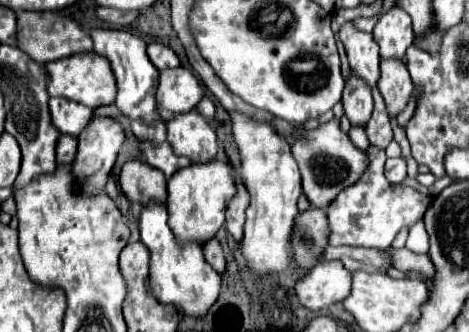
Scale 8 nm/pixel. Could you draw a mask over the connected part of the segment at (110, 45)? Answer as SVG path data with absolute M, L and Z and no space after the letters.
M92 29L90 37L94 41L94 51L100 55L108 57L112 63L112 71L118 81L118 95L116 95L116 105L122 109L124 115L130 119L142 117L146 123L158 121L156 113L156 87L158 87L158 69L150 63L146 55L146 43L134 33L128 31L118 31L118 29Z

